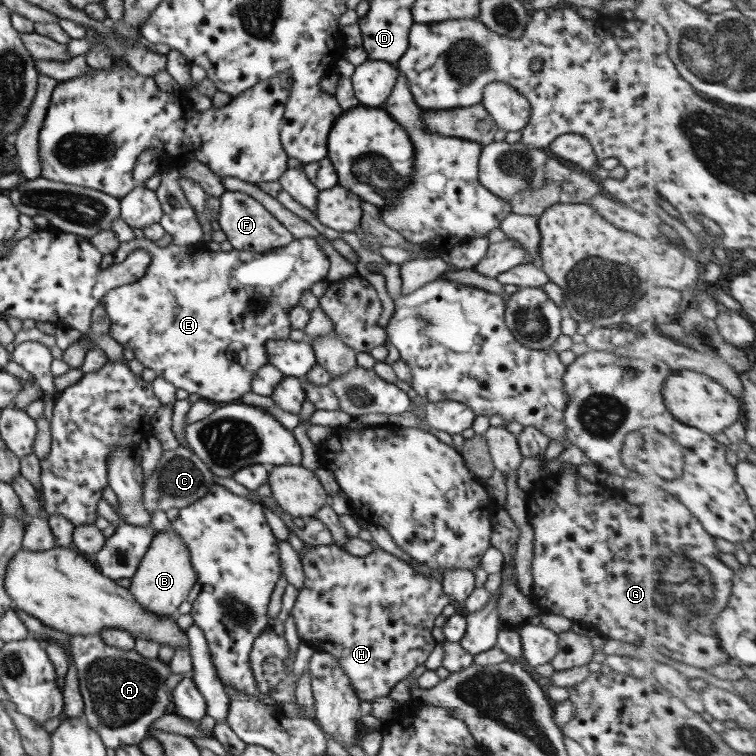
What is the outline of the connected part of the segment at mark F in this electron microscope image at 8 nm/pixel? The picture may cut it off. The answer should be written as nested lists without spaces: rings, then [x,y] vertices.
[[[226,191],[219,197],[220,230],[226,234],[228,242],[234,249],[264,253],[267,250],[283,247],[295,238],[278,219],[262,206],[258,200],[240,191]]]

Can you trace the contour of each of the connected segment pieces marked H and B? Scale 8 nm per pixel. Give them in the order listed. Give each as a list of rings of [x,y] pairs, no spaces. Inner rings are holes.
[[[335,543],[330,546],[309,546],[305,544],[305,555],[301,558],[302,568],[304,571],[304,586],[298,589],[298,596],[295,600],[291,613],[294,617],[296,630],[301,642],[308,643],[314,648],[315,652],[330,653],[336,657],[342,665],[342,669],[350,678],[351,684],[356,691],[356,696],[360,700],[372,701],[379,696],[389,696],[390,691],[400,682],[404,681],[409,674],[421,664],[426,662],[426,658],[437,645],[437,641],[432,637],[432,628],[434,628],[434,620],[442,614],[444,606],[450,604],[450,595],[444,592],[443,584],[434,577],[428,577],[418,573],[409,563],[402,559],[385,552],[383,549],[373,550],[368,556],[351,556],[343,547],[339,547]]]
[[[172,526],[166,532],[155,532],[154,539],[146,555],[142,557],[131,585],[127,588],[132,596],[142,604],[142,608],[154,616],[177,616],[178,606],[188,598],[192,586],[197,580],[197,574],[192,566],[190,552],[182,543],[182,538],[177,536]]]

